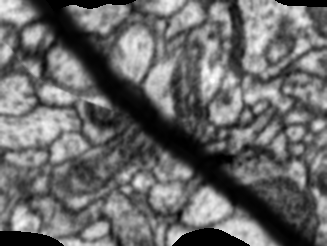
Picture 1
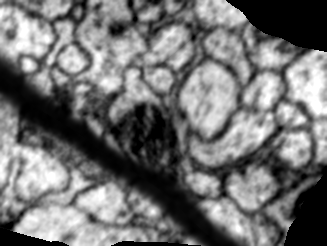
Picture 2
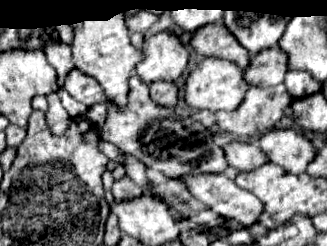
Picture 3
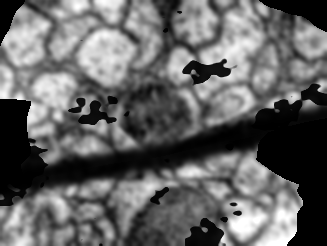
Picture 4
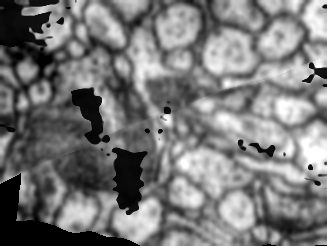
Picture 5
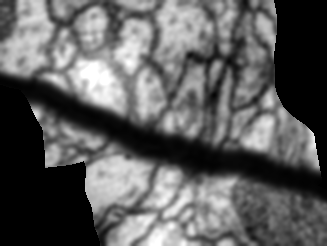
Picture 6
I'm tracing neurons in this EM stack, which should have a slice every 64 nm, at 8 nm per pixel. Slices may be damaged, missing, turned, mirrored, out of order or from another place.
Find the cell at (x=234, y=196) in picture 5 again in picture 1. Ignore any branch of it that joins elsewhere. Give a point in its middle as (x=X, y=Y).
(x=140, y=183)

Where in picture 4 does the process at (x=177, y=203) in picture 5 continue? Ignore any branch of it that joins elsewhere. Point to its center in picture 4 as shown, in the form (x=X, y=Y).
(x=254, y=174)

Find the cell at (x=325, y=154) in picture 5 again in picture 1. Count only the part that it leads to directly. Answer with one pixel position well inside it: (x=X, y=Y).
(x=32, y=130)

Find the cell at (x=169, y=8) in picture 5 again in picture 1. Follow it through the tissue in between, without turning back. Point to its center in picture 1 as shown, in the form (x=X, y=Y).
(x=130, y=60)

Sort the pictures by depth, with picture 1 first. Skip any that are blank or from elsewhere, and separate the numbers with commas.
1, 4, 2, 3, 6, 5

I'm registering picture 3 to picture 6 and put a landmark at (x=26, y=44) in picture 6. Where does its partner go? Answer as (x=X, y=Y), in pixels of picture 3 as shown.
(x=310, y=49)

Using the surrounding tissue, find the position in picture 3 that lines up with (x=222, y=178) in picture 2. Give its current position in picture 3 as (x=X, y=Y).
(x=264, y=143)

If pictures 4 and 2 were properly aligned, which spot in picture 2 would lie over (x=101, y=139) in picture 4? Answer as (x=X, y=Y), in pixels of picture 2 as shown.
(x=149, y=56)

